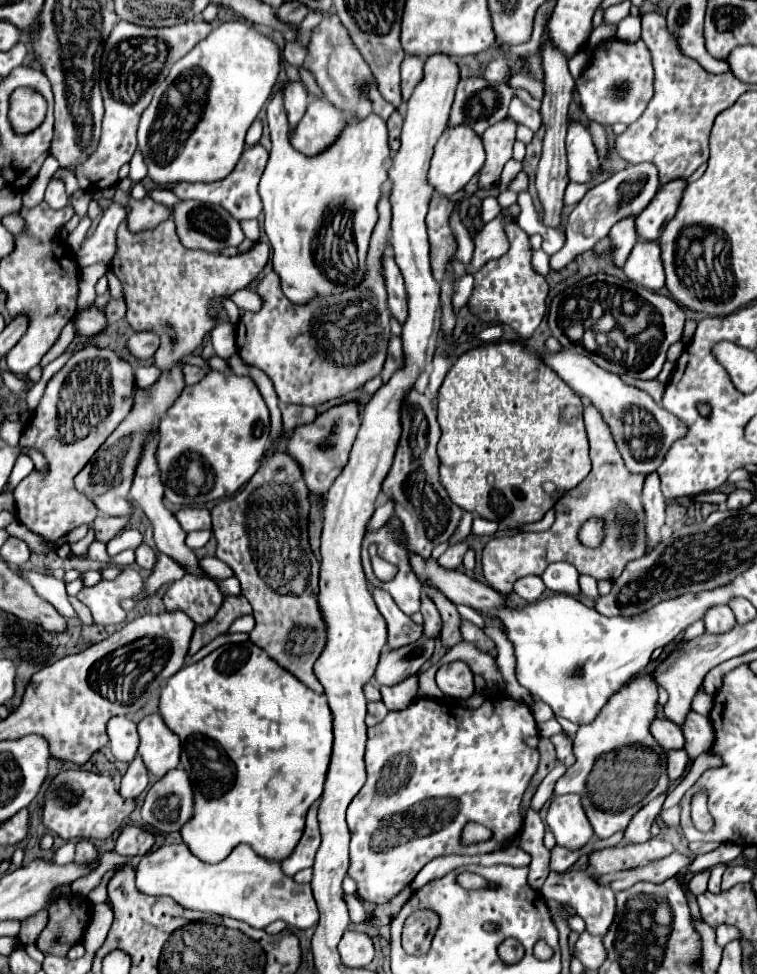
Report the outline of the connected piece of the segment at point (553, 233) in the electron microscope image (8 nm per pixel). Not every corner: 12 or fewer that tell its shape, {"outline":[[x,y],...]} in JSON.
{"outline":[[548,229],[542,251],[554,255],[562,249],[566,237],[560,229]]}

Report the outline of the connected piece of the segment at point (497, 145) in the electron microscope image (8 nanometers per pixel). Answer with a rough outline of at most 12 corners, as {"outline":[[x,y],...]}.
{"outline":[[504,119],[482,133],[486,163],[480,187],[492,189],[512,157],[516,123]]}

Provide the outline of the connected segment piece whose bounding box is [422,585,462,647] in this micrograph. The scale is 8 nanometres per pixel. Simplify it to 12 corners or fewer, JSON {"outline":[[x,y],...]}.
{"outline":[[422,587],[442,617],[442,643],[454,647],[462,641],[456,605],[436,589]]}

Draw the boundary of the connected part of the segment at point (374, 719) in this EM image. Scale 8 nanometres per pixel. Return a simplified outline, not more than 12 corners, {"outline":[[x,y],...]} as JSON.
{"outline":[[382,701],[368,703],[366,725],[374,727],[388,715]]}

